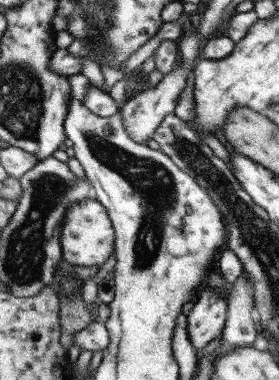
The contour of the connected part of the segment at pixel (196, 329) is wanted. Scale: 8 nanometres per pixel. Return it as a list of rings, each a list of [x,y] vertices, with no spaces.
[[[209,289],[200,293],[187,318],[191,345],[203,351],[213,338],[222,334],[225,318],[226,301],[223,295]]]

